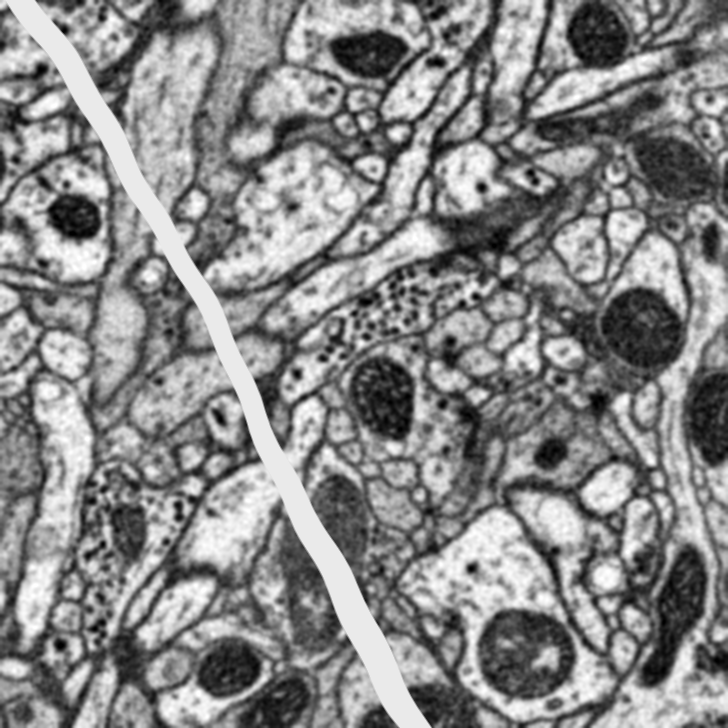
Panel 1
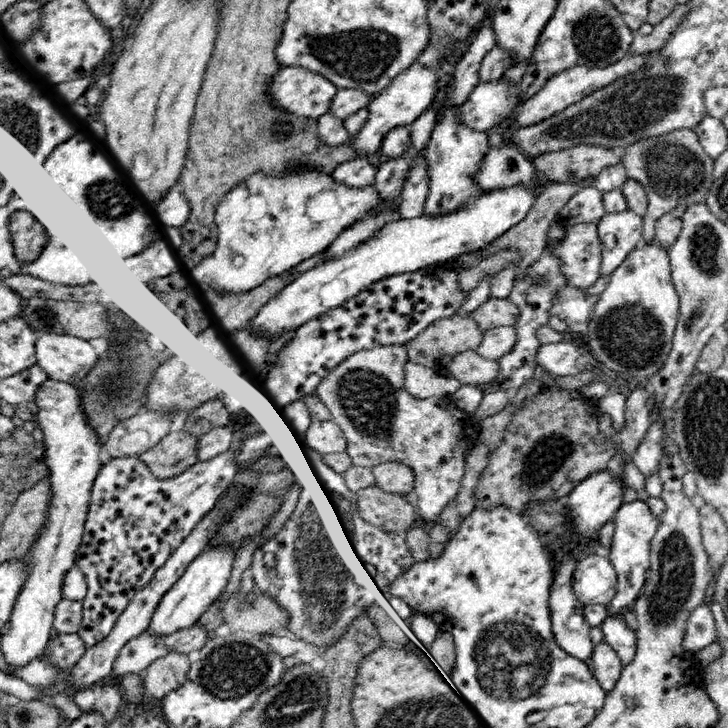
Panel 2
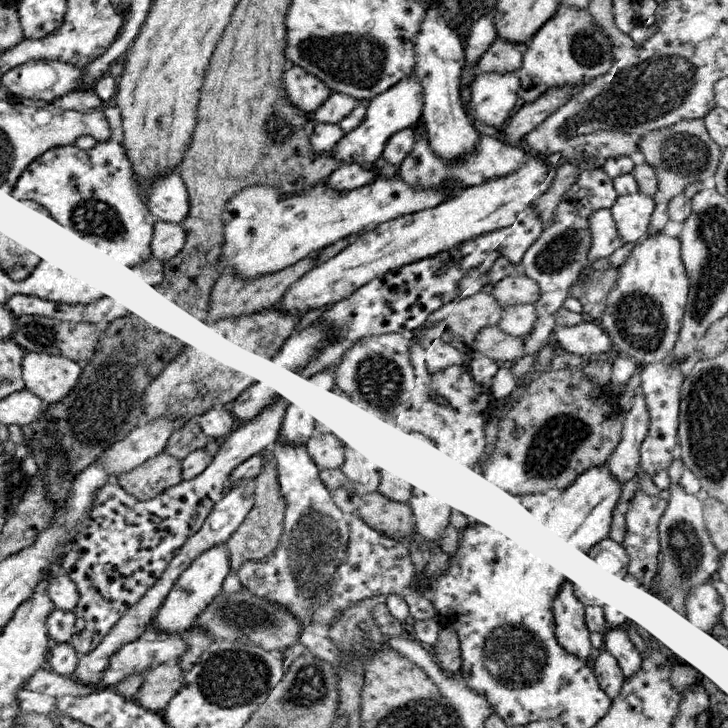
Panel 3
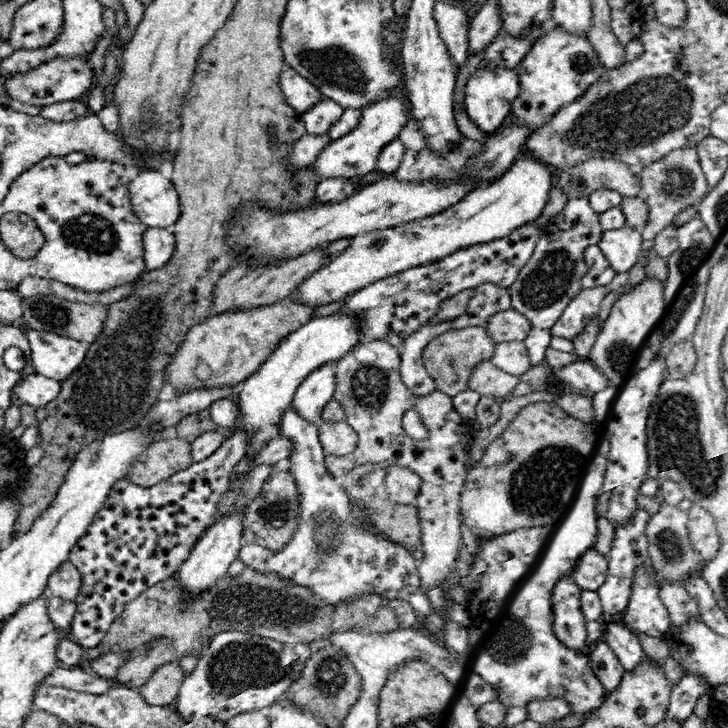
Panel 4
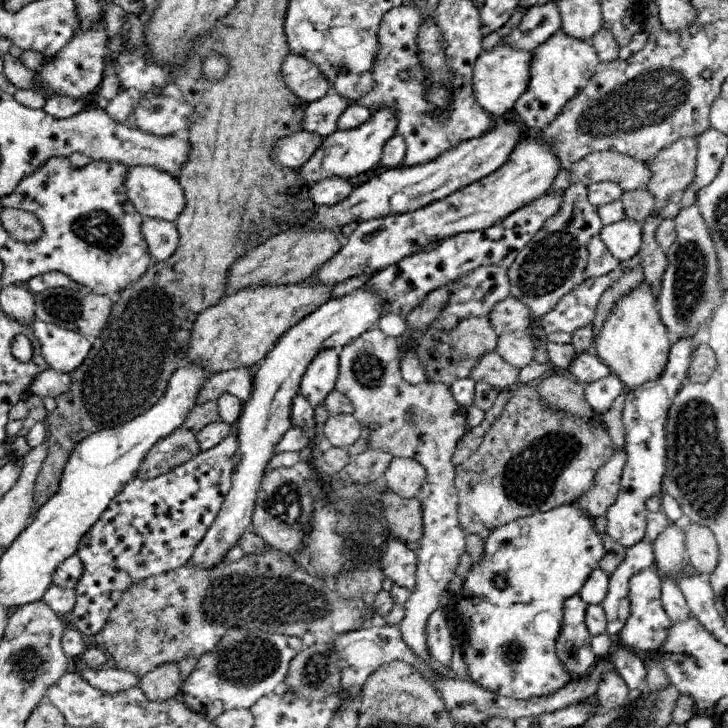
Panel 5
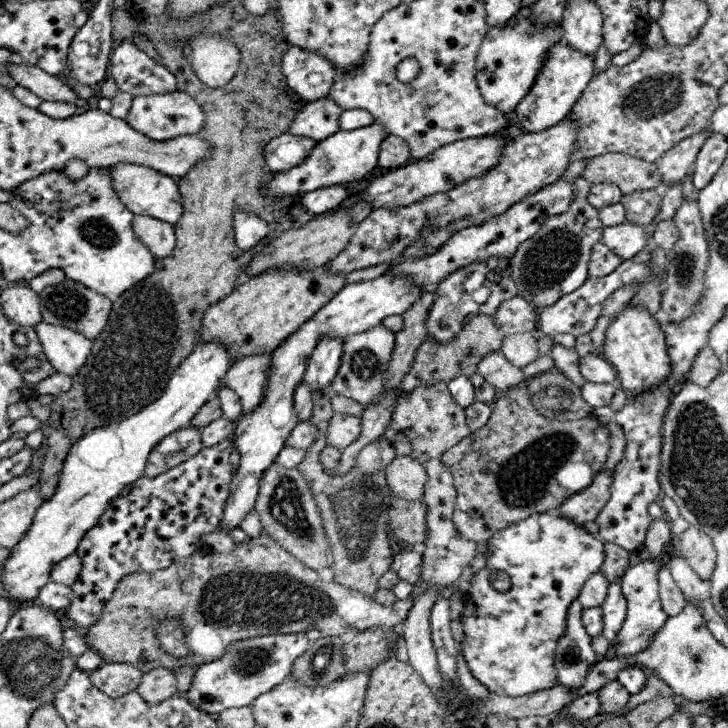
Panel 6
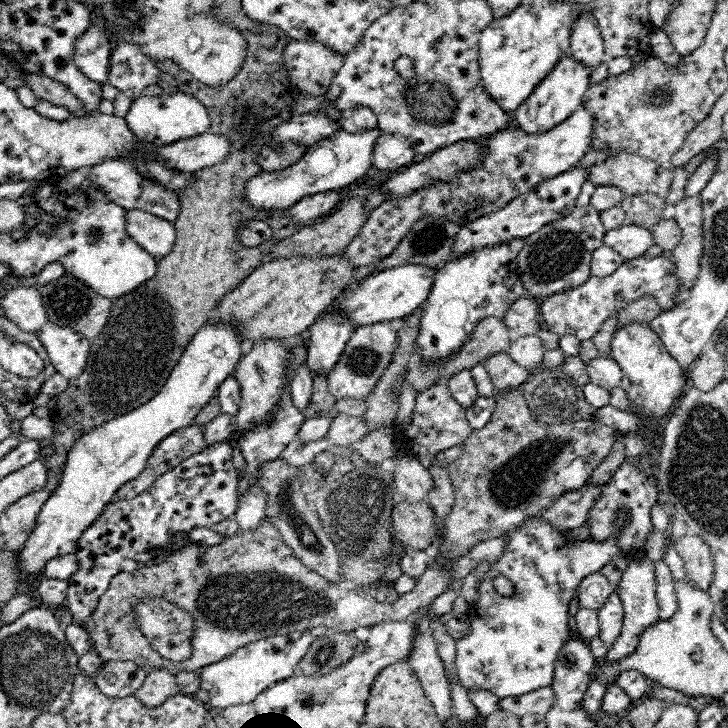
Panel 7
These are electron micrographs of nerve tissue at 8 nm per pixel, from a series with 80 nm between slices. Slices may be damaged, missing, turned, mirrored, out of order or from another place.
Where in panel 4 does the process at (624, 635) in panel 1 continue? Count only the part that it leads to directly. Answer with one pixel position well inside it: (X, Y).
(605, 665)

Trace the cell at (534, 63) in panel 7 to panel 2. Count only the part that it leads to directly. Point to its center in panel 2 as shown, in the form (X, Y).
(490, 104)

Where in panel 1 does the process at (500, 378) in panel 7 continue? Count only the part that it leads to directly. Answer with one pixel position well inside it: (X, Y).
(477, 361)

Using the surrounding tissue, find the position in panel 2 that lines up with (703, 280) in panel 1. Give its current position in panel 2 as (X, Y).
(695, 283)

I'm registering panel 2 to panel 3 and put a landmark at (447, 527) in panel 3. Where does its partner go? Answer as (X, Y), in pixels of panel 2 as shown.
(449, 521)

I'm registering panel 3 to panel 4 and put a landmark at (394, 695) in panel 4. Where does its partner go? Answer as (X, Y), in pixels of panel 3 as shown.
(372, 694)

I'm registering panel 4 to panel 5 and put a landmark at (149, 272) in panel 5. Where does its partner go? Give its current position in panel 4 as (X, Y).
(144, 278)

